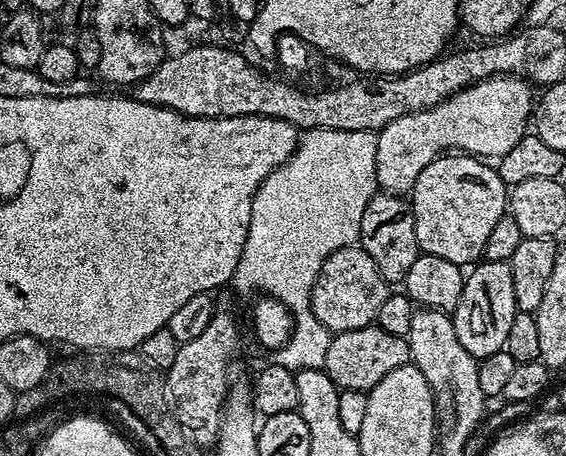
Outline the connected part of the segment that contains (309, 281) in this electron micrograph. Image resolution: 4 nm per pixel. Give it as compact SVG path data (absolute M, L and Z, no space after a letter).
M304 131L298 139L296 152L261 182L252 198L247 241L243 246L243 255L239 258L237 270L233 274L231 286L241 294L256 295L258 292L264 292L278 298L293 315L293 331L289 334L289 341L275 351L276 365L285 366L294 372L325 368L327 348L331 348L333 334L323 328L323 324L309 307L311 291L327 255L344 246L354 245L361 237L363 212L378 189L377 154L379 158L380 152L381 140L376 131Z

